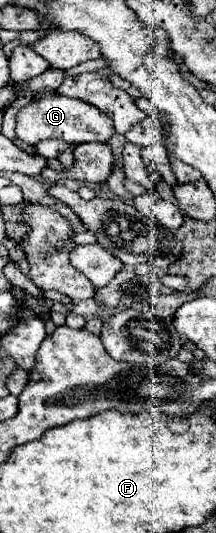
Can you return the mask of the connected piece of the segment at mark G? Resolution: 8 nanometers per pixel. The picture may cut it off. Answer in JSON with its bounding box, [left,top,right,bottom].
[16,94,114,144]

